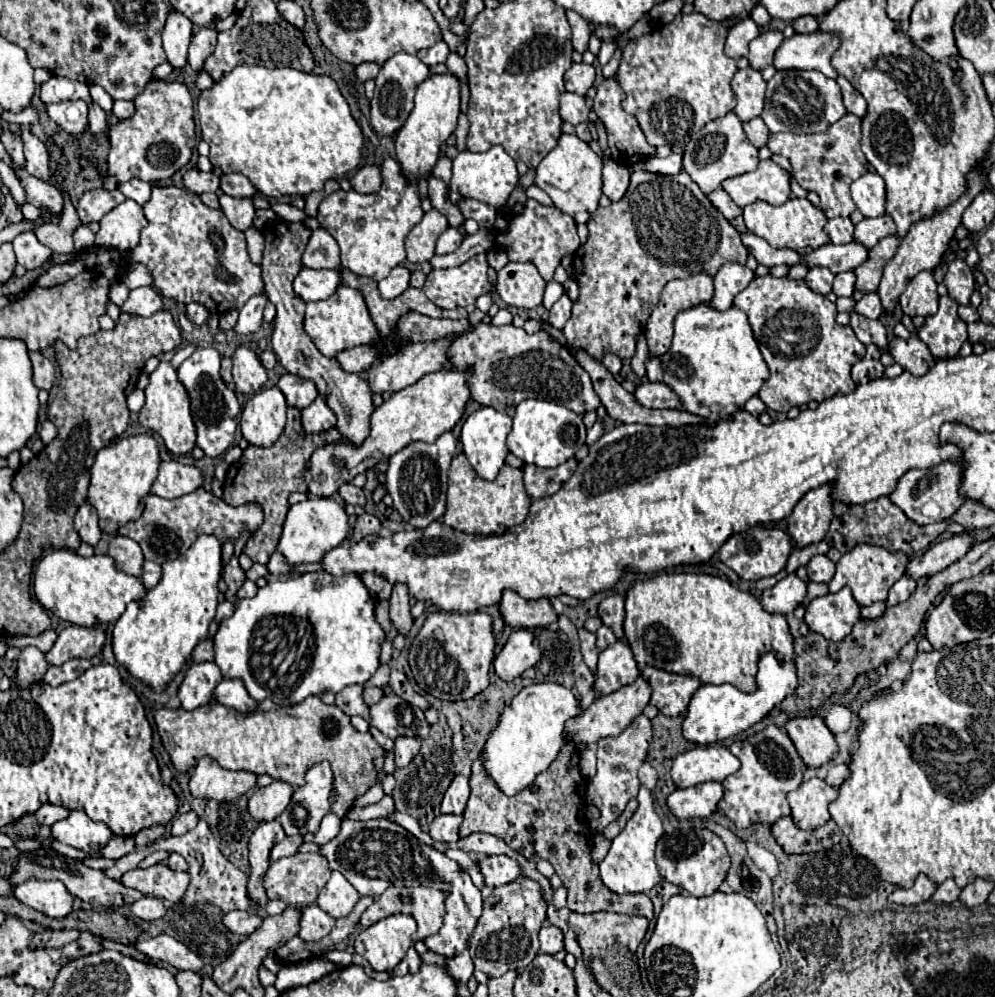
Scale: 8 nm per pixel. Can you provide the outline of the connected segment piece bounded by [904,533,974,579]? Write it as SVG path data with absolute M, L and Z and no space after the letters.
M954 535L946 541L934 543L930 549L926 549L922 555L912 557L908 561L908 569L904 575L912 577L912 579L920 579L920 577L932 577L938 571L946 569L948 565L952 565L954 561L962 559L966 555L966 551L972 547L972 537L966 535Z

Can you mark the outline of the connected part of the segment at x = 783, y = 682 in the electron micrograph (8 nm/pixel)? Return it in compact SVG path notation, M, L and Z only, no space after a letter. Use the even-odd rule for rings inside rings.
M766 653L760 659L758 665L758 691L754 693L742 693L730 683L722 685L700 685L696 695L692 695L692 701L686 709L684 721L682 721L682 733L684 739L696 745L714 745L720 743L740 731L746 731L760 719L764 719L774 705L782 703L784 697L794 695L798 687L798 677L796 677L796 665L794 663L780 663L772 653Z

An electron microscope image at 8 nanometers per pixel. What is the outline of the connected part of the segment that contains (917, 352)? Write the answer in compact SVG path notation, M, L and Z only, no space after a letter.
M912 335L910 339L892 339L890 355L902 369L910 371L916 377L924 375L936 363L932 353L928 353L928 347L916 335Z

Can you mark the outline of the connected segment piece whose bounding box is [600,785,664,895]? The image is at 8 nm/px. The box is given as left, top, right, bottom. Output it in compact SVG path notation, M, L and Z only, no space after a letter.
M640 785L640 793L638 793L638 809L632 815L632 819L626 823L626 827L620 831L620 835L612 841L612 847L608 851L608 855L604 857L604 861L600 863L600 877L604 881L604 885L618 893L646 893L650 891L654 885L658 885L662 881L662 875L658 873L656 861L654 861L654 849L658 839L664 835L662 829L662 821L654 809L654 799L652 799L652 791L644 785Z

